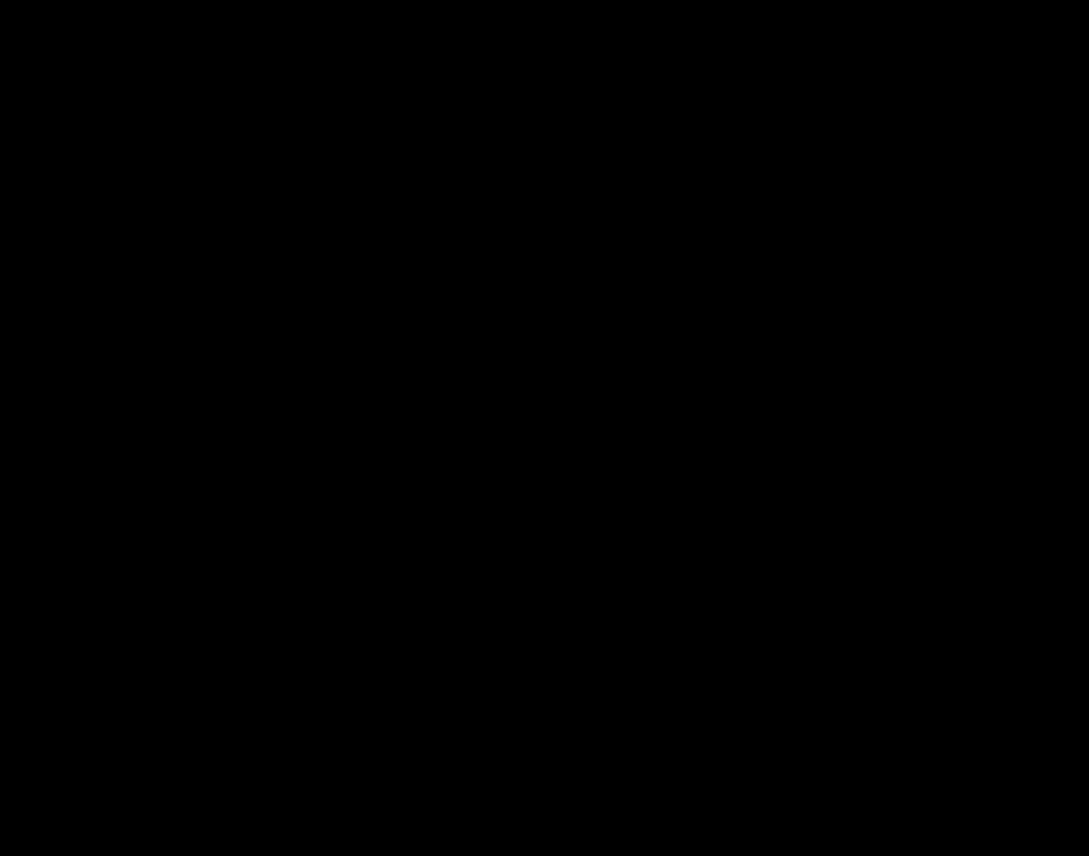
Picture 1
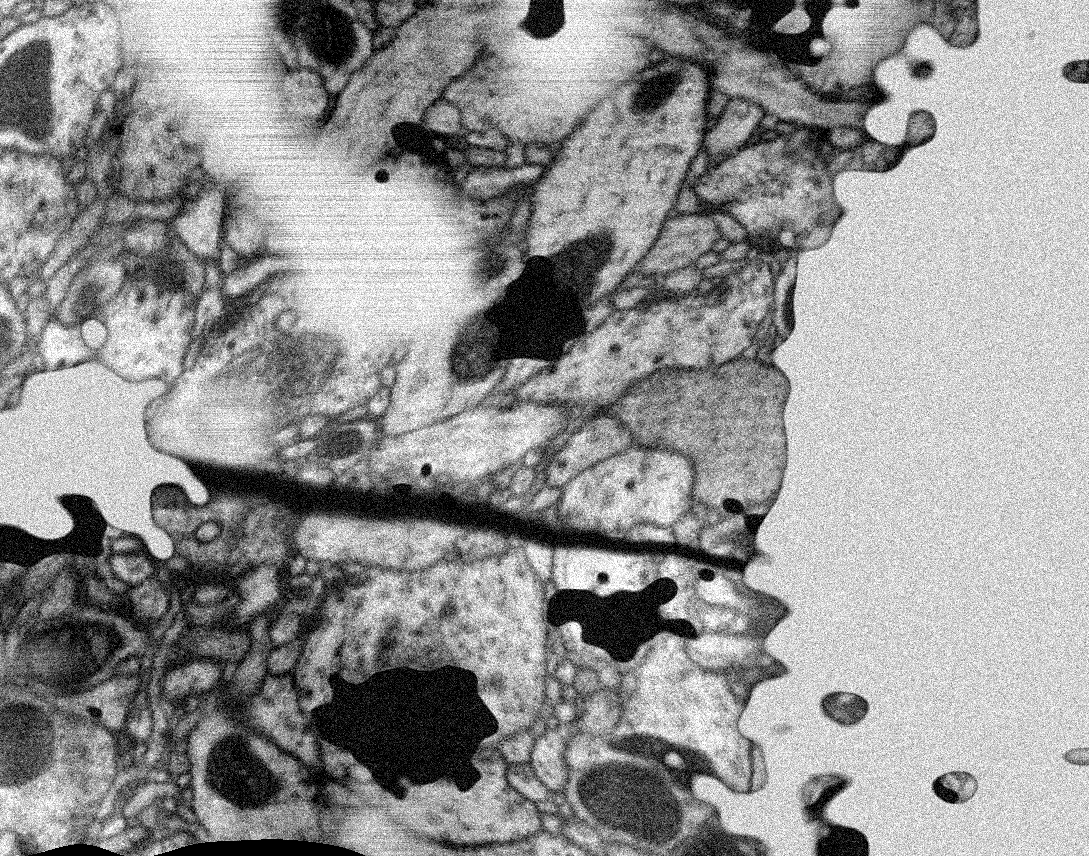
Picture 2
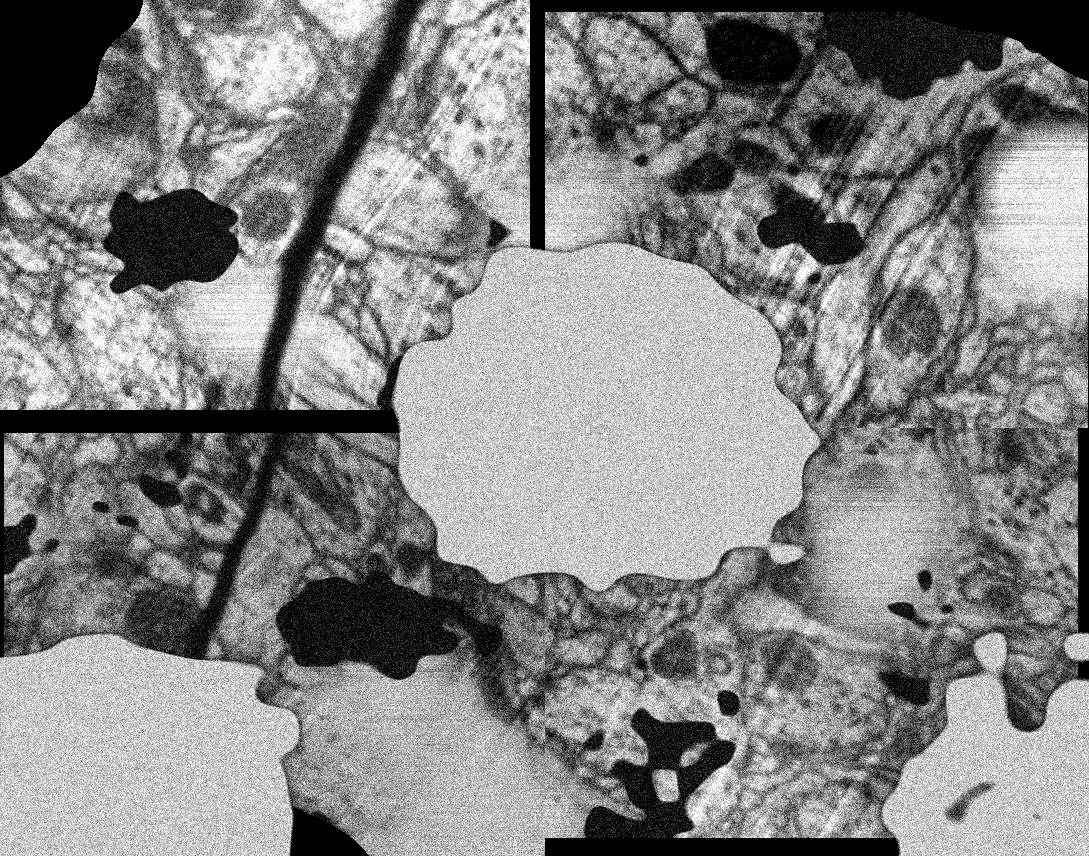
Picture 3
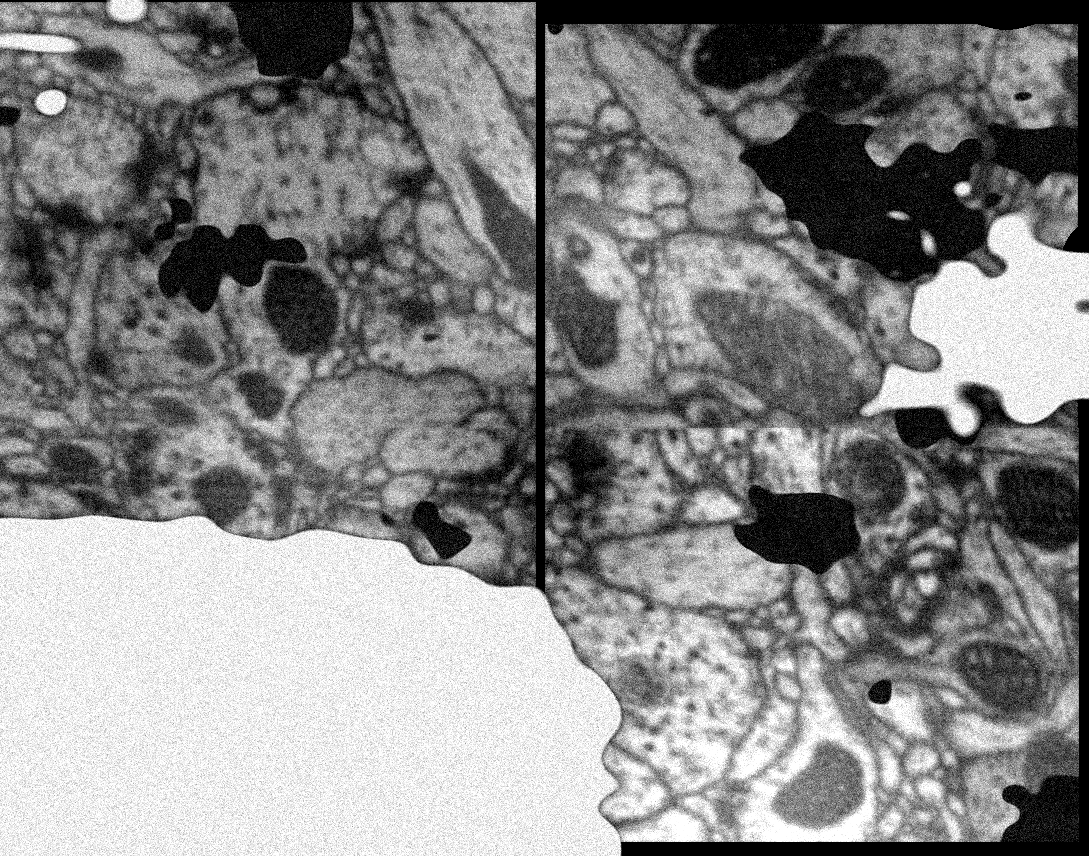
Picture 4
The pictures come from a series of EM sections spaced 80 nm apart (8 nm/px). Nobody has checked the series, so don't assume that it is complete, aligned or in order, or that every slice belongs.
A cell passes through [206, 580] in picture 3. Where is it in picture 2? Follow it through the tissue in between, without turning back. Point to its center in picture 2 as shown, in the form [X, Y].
[304, 98]

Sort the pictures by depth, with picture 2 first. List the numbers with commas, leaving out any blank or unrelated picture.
2, 4, 3

